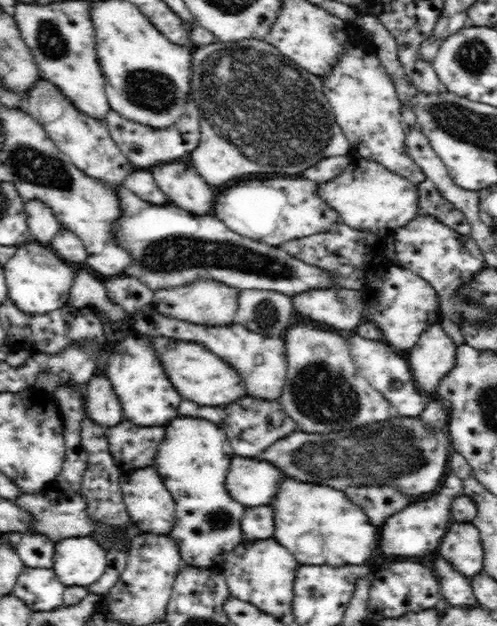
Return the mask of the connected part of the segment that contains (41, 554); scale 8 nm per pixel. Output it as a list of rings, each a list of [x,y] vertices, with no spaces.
[[[21,533],[16,538],[16,552],[22,559],[23,565],[29,568],[53,569],[55,542],[46,535],[36,533]]]

